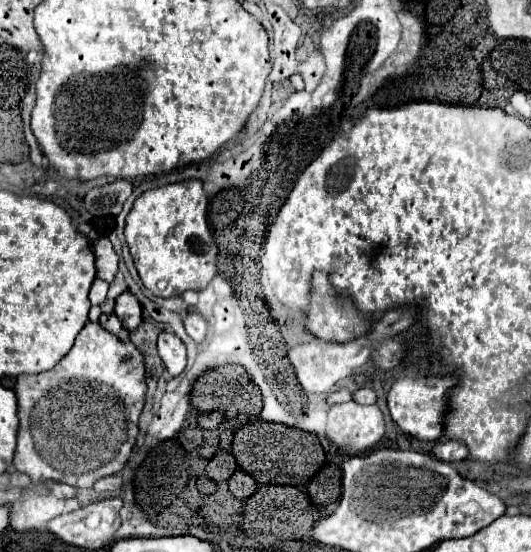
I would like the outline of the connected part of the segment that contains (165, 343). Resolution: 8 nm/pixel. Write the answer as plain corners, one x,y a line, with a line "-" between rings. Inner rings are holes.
163,331
163,333
159,335
157,349
159,349
161,359
163,359
165,365
167,365
169,375
171,375
171,377
177,377
177,375
185,369
185,363
187,363
187,353
185,353
183,341
181,341
175,333

